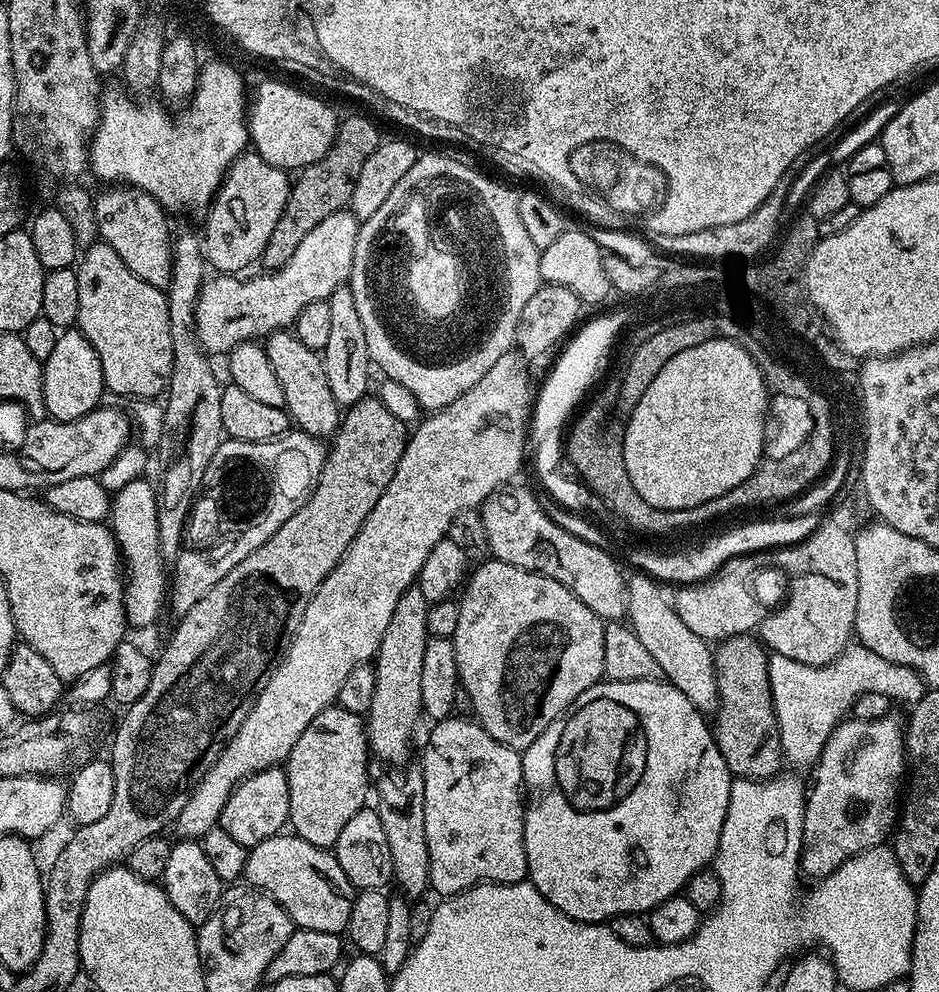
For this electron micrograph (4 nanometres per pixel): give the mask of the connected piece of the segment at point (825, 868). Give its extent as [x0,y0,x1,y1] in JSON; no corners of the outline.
[800,714,906,876]

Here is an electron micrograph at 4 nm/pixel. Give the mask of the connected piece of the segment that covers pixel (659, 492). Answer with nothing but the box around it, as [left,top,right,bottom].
[627,339,770,508]

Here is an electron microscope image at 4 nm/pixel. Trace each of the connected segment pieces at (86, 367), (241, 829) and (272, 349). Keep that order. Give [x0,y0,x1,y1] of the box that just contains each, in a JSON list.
[[44,330,105,420],[219,767,290,849],[262,330,342,438]]

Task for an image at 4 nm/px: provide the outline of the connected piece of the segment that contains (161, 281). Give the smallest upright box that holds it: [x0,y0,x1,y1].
[95,186,173,289]

